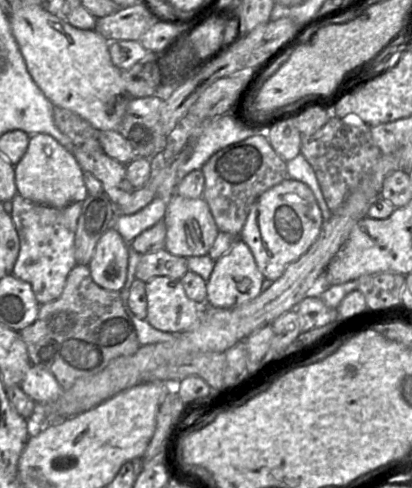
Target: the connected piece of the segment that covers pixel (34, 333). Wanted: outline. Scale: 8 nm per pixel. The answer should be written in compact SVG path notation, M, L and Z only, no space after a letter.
M76 264L67 276L60 297L41 304L35 321L19 333L26 344L31 365L50 372L63 391L70 389L79 378L101 371L115 358L132 355L140 347L135 328L123 307L120 291L98 286L90 275L88 265Z

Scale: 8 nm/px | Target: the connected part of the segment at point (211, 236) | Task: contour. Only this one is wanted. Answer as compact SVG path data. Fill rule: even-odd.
M174 194L168 200L163 220L167 230L164 249L176 256L208 255L219 233L209 205L202 197L192 199Z

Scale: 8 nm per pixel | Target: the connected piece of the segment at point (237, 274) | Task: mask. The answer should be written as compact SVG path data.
M235 238L231 249L215 261L209 280L206 282L207 298L205 304L218 309L231 309L247 304L261 293L265 277L260 272L248 245Z

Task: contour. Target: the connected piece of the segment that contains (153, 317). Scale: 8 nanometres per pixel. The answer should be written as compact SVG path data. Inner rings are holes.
M157 276L145 283L148 323L169 333L185 333L198 327L203 304L189 299L180 280Z

